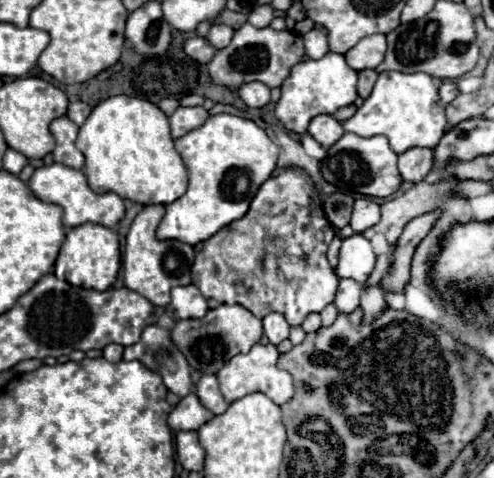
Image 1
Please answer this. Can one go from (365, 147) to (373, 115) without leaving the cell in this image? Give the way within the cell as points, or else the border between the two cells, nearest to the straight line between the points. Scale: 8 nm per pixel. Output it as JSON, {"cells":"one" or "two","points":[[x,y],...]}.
{"cells":"two","points":[[346,133],[357,134],[357,136],[365,138],[378,135],[386,136],[393,152],[396,152],[398,155]]}

